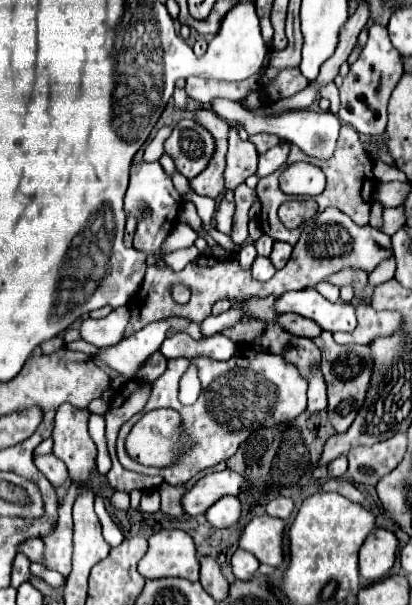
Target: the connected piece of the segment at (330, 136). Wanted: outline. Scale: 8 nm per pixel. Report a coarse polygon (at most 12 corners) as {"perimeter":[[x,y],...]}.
{"perimeter":[[213,99],[225,121],[249,135],[273,133],[307,155],[333,155],[333,113],[287,111],[255,117],[241,103]]}

